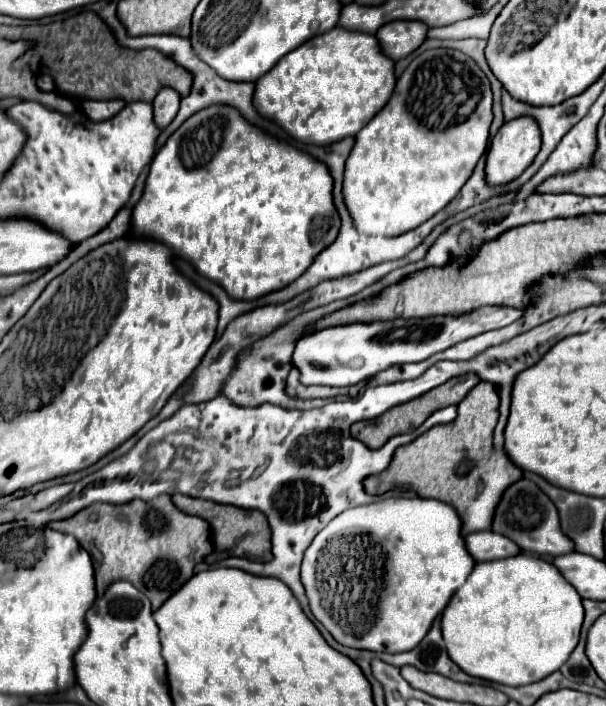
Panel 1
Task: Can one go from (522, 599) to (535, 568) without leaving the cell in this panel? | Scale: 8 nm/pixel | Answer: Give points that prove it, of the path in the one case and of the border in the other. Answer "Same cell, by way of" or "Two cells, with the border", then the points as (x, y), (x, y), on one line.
Same cell, by way of (526, 581)

